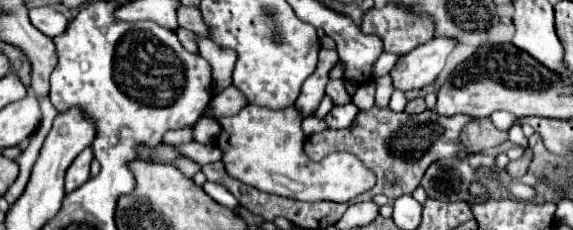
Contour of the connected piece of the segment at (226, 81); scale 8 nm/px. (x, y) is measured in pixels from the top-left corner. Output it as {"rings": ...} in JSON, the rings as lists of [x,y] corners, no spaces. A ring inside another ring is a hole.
{"rings":[[[199,37],[197,45],[199,45],[201,57],[205,57],[213,69],[213,93],[217,95],[225,87],[231,85],[231,73],[233,73],[233,65],[235,65],[237,55],[235,55],[235,51],[217,47],[207,37]]]}

